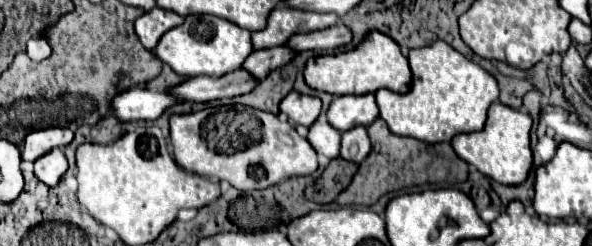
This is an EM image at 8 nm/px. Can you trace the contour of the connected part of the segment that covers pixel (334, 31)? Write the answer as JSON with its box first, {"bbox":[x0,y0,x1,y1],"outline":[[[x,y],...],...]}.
{"bbox":[287,23,351,53],"outline":[[[337,23],[337,25],[321,29],[321,31],[291,37],[287,41],[287,47],[297,53],[297,51],[305,51],[305,49],[333,49],[333,47],[341,47],[349,41],[351,41],[351,31],[345,25]]]}

